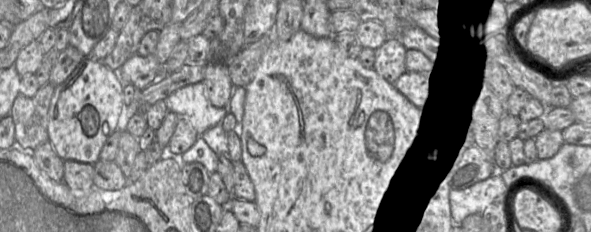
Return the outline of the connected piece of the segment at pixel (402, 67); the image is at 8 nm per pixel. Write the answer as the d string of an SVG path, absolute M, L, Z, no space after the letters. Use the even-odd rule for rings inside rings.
M390 36L375 50L374 70L386 81L393 84L407 71L407 49L398 36Z

